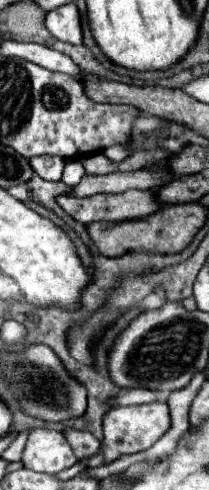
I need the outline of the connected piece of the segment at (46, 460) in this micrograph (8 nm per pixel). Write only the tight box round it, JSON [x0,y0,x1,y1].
[22,428,78,472]

